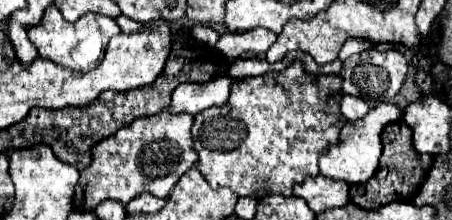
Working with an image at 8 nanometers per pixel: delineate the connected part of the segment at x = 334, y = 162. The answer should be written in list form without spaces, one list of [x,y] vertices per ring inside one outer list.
[[[380,104],[376,108],[372,108],[364,118],[356,120],[356,122],[346,122],[342,128],[342,142],[338,146],[332,146],[328,150],[328,154],[324,154],[320,158],[320,174],[330,176],[334,180],[346,180],[350,184],[364,184],[368,182],[368,178],[372,178],[372,174],[378,170],[378,162],[380,162],[380,154],[382,154],[382,130],[392,124],[398,122],[402,118],[404,110],[396,104]]]

